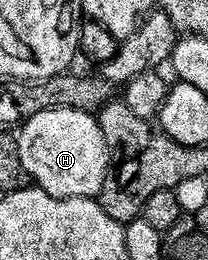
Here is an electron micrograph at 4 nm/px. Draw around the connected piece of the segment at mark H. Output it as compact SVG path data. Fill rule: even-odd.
M45 108L43 112L35 112L25 121L20 139L19 150L25 171L35 176L37 183L46 191L54 193L59 198L68 196L97 197L105 189L108 173L112 168L110 147L106 144L106 136L102 132L102 125L97 115L89 111L76 108Z

